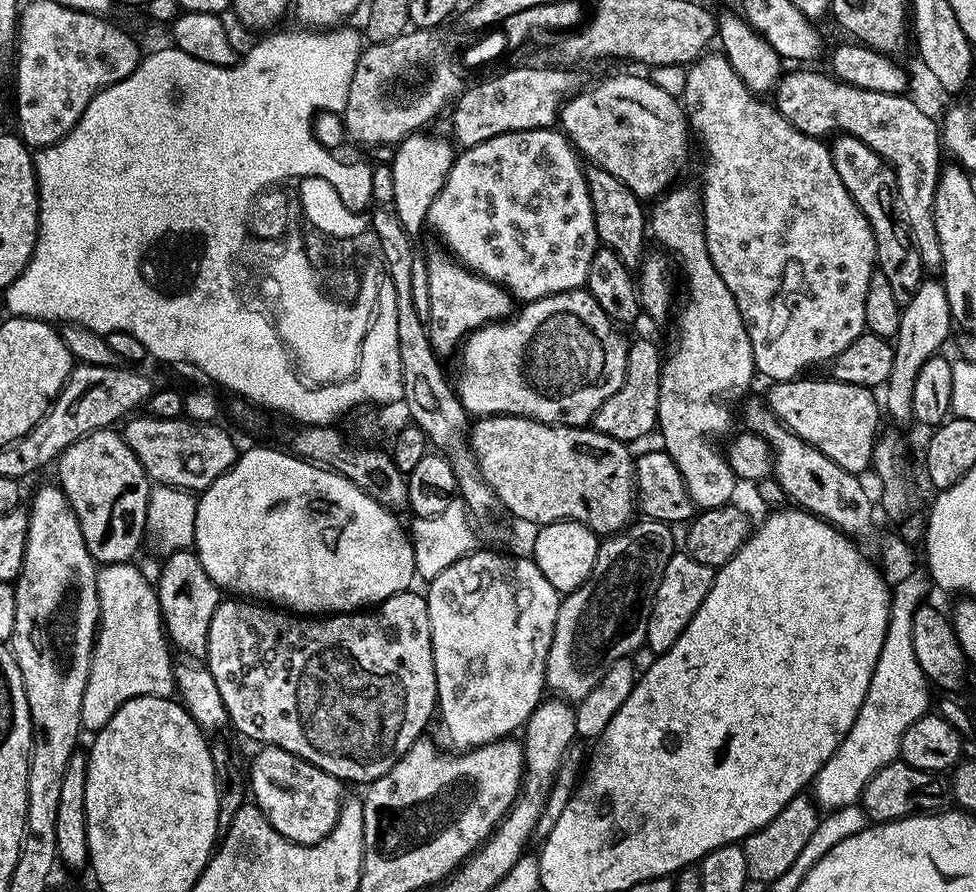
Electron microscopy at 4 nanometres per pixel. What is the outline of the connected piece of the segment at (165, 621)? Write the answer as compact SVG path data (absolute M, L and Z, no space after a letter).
M195 551L172 552L160 572L160 581L155 581L156 596L160 600L162 625L171 645L184 650L194 658L203 659L206 655L208 627L210 618L214 618L214 610L220 605L222 590L202 570L200 560Z

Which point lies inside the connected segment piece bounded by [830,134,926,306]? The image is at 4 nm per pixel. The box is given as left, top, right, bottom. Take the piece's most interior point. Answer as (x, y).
(871, 181)

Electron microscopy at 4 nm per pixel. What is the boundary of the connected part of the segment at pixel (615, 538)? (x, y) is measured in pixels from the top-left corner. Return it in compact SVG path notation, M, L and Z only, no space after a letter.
M640 518L629 523L623 530L608 534L600 540L600 549L596 555L596 561L592 567L592 573L587 580L567 593L560 601L560 609L556 615L556 625L552 631L552 636L556 644L550 642L548 647L548 657L544 667L544 683L549 689L552 688L557 697L569 702L579 702L602 682L602 674L614 666L614 662L626 660L639 647L645 645L647 615L650 611L650 588L647 588L648 575L652 572L652 567L663 565L665 559L672 555L674 545L672 545L672 532L667 523L662 520L649 520Z

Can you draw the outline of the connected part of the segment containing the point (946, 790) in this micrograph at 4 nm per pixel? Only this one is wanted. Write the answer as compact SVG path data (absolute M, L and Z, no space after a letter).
M897 758L886 765L873 780L868 781L862 797L862 807L873 821L887 822L917 814L942 812L953 800L949 781L941 773L918 770Z

